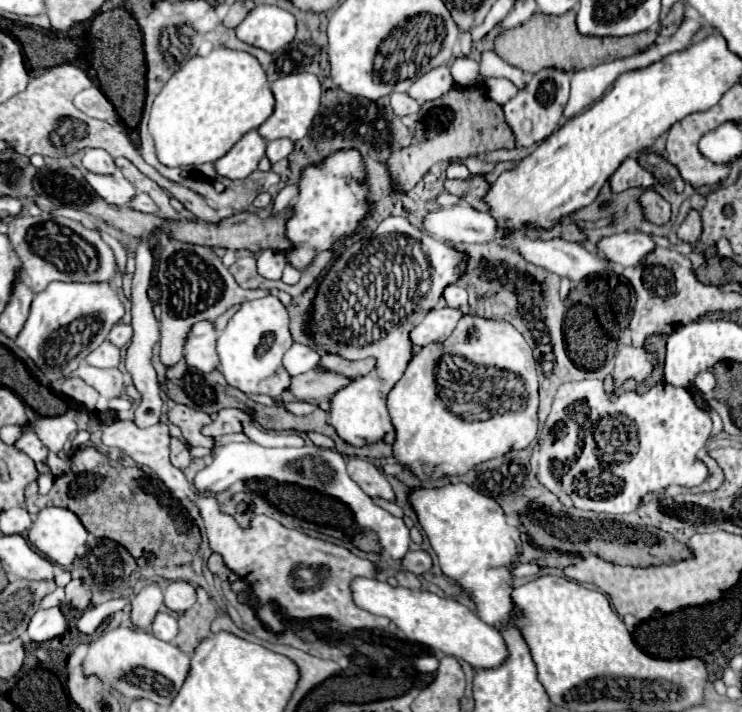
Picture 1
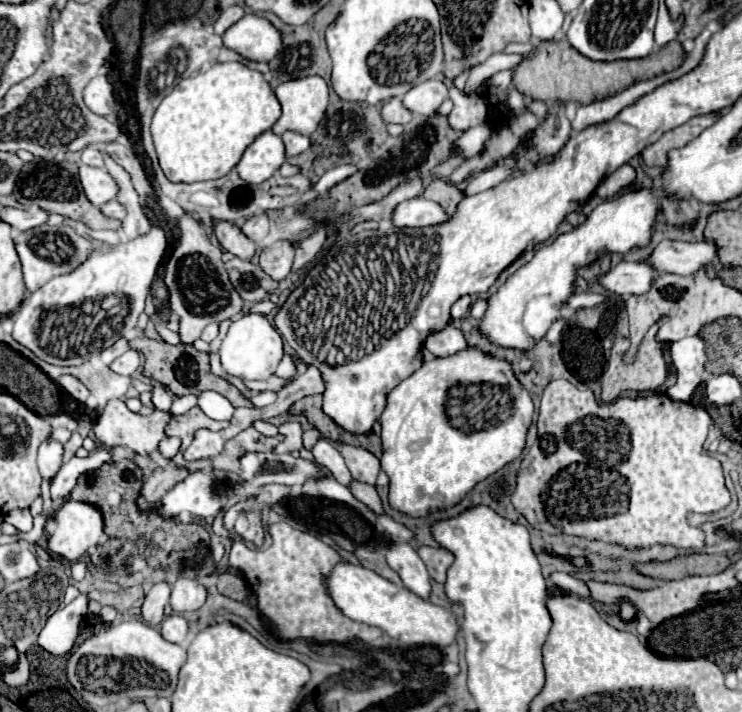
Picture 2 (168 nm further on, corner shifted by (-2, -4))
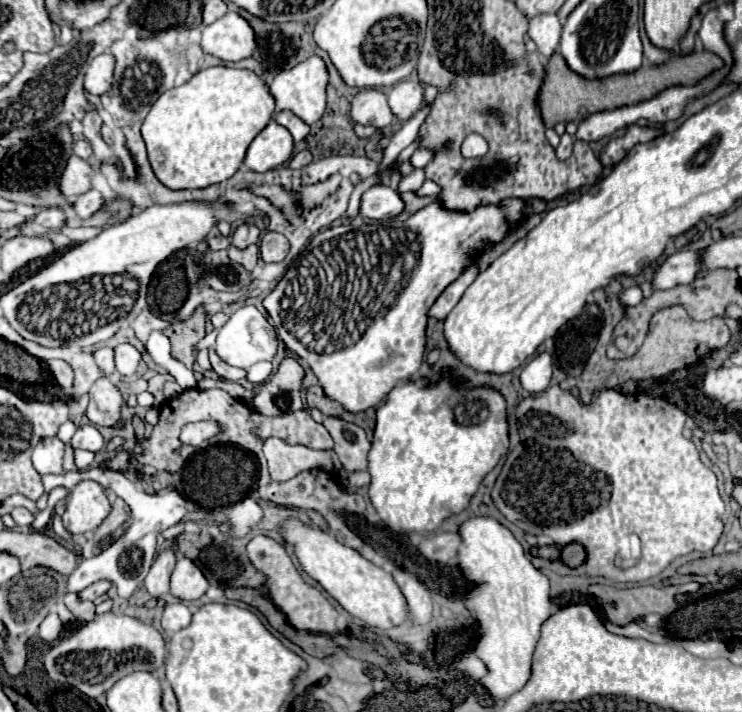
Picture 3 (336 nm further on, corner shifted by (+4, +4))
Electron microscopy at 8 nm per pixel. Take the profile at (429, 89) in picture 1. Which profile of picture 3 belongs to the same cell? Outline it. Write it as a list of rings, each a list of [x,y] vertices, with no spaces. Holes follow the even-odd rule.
[[[404,80],[392,86],[388,92],[388,106],[398,120],[408,120],[422,106],[422,84],[416,80]]]

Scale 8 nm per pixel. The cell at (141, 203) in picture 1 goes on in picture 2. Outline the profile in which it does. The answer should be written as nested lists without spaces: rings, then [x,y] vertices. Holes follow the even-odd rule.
[[[120,202],[104,204],[104,206],[102,206],[102,212],[106,212],[106,216],[116,218],[116,220],[122,220],[122,218],[126,216],[126,208],[124,208],[124,204],[120,204]]]

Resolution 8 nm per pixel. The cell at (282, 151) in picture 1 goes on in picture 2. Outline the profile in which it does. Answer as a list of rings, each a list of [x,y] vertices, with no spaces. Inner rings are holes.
[[[284,132],[284,134],[282,134],[282,142],[284,142],[284,146],[286,146],[286,158],[298,156],[298,154],[302,154],[304,150],[310,148],[308,136],[300,136],[300,134],[296,134],[296,132]]]

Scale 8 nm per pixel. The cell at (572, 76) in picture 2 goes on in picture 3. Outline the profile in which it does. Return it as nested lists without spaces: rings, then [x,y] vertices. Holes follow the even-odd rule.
[[[704,50],[694,52],[690,56],[674,56],[664,66],[640,68],[640,72],[632,72],[628,76],[612,76],[612,80],[580,80],[580,76],[576,76],[576,72],[572,72],[564,64],[564,58],[556,52],[556,56],[552,56],[552,60],[544,64],[546,76],[544,76],[544,88],[540,90],[540,112],[544,116],[546,128],[554,128],[558,122],[582,122],[596,112],[650,100],[654,98],[654,94],[660,94],[670,86],[694,86],[704,76],[710,76],[722,66],[724,62],[720,56]]]

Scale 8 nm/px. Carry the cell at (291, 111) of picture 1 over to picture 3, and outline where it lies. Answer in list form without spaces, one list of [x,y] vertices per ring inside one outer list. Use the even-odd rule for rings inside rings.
[[[310,56],[308,60],[296,64],[294,68],[286,69],[280,72],[272,86],[270,86],[270,94],[276,100],[276,110],[280,112],[280,108],[284,110],[292,110],[296,116],[300,116],[306,124],[314,124],[322,118],[324,110],[326,110],[326,86],[328,86],[328,68],[324,64],[324,60],[320,56]]]

